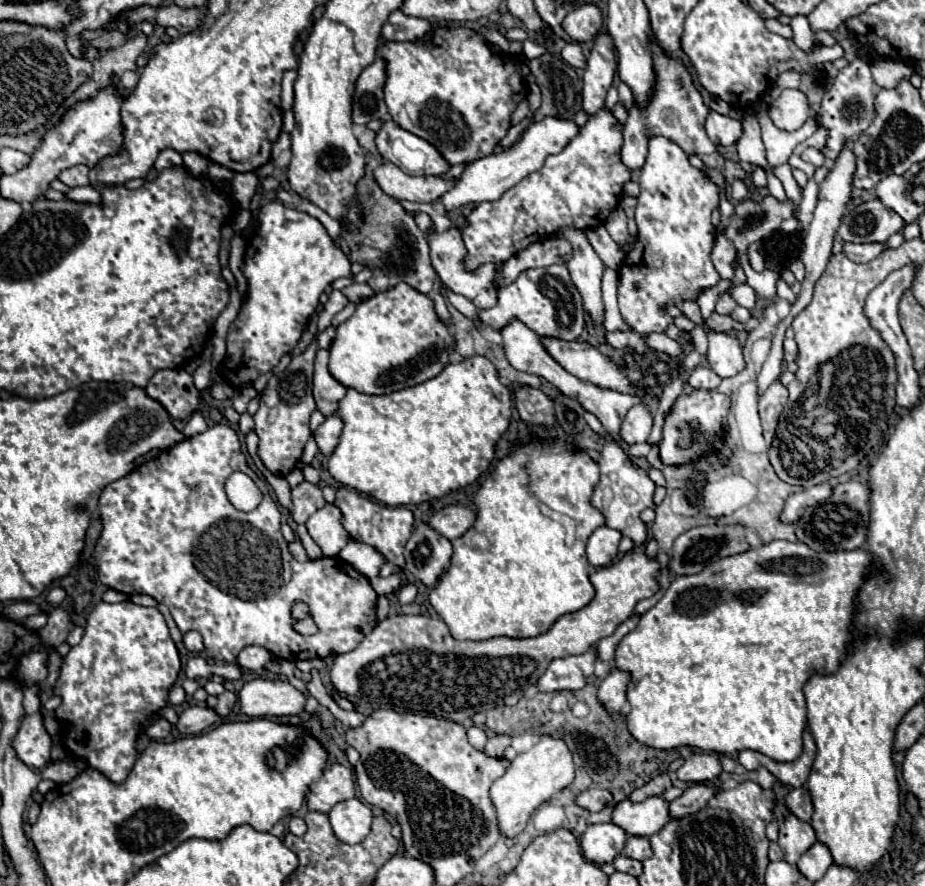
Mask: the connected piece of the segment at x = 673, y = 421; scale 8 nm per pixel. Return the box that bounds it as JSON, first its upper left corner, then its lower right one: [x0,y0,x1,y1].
[659,390,729,464]

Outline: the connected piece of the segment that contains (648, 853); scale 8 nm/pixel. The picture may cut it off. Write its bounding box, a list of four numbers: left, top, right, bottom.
[623,836,653,860]

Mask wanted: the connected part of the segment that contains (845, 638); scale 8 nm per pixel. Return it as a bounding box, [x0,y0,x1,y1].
[615,540,873,762]

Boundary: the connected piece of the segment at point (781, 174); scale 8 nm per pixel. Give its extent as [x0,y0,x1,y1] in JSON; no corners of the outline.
[775,170,801,206]

